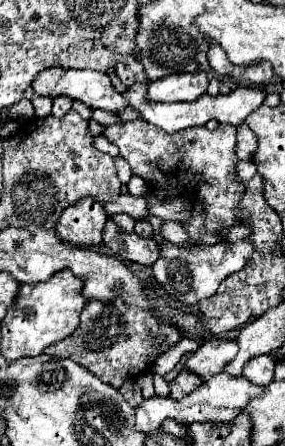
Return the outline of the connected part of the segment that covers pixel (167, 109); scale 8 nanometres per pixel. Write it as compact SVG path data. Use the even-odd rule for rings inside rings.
M134 83L132 87L128 87L122 97L130 103L130 107L144 117L148 123L164 129L166 133L176 133L188 127L196 127L196 125L206 125L210 119L218 119L220 123L230 123L234 127L242 125L242 121L256 109L262 105L266 93L260 89L250 89L250 87L238 87L228 95L218 95L218 97L210 97L210 95L202 95L200 99L192 101L192 103L150 103L146 99L146 83Z

